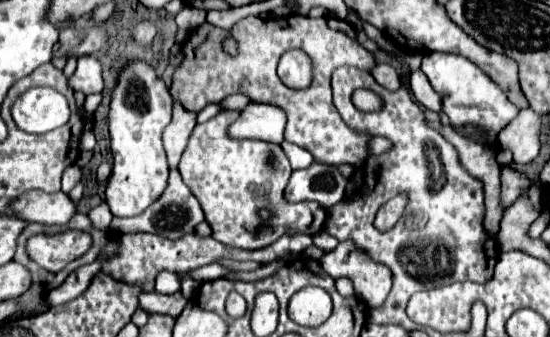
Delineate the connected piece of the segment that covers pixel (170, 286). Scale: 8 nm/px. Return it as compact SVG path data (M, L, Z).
M160 272L156 276L156 288L154 288L154 292L158 292L158 294L174 294L178 290L180 290L180 278L178 278L178 274L174 274L174 272Z

